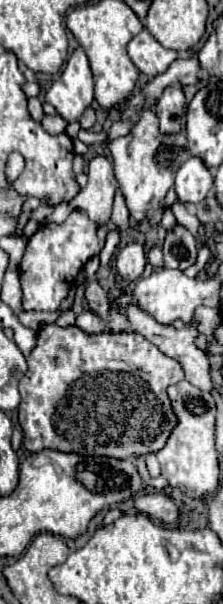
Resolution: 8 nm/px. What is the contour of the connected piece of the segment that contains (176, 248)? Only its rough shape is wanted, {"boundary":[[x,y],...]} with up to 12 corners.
{"boundary":[[184,225],[166,231],[164,267],[184,271],[196,261],[194,235]]}

